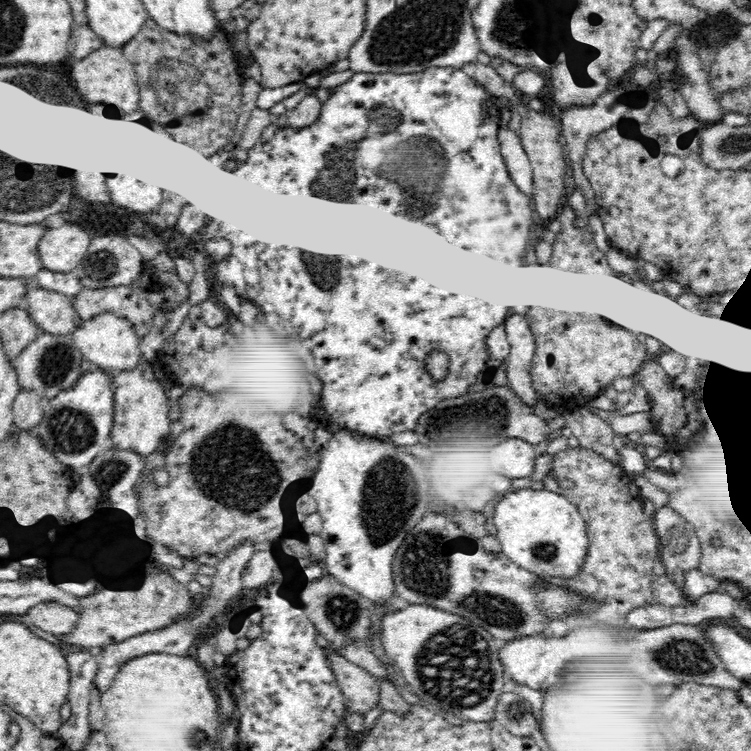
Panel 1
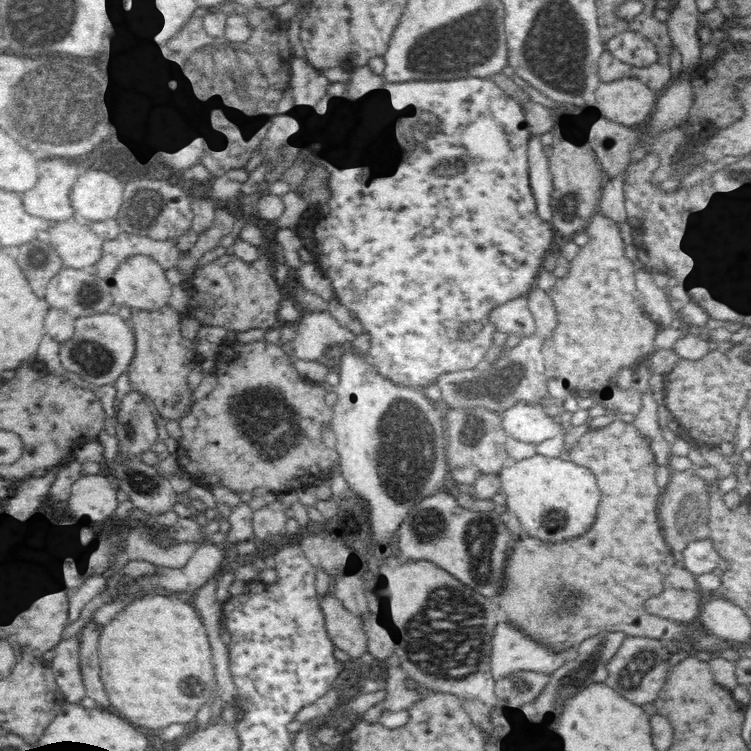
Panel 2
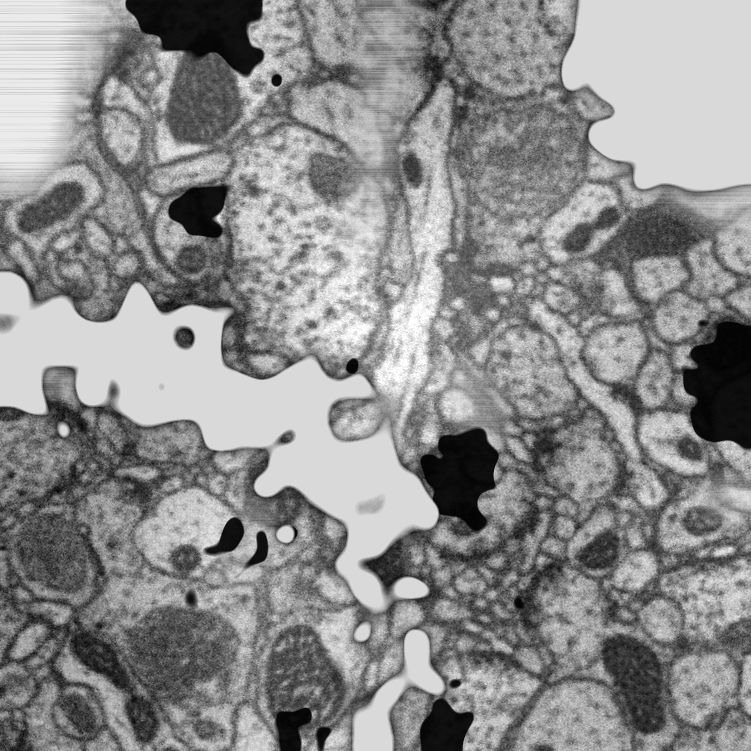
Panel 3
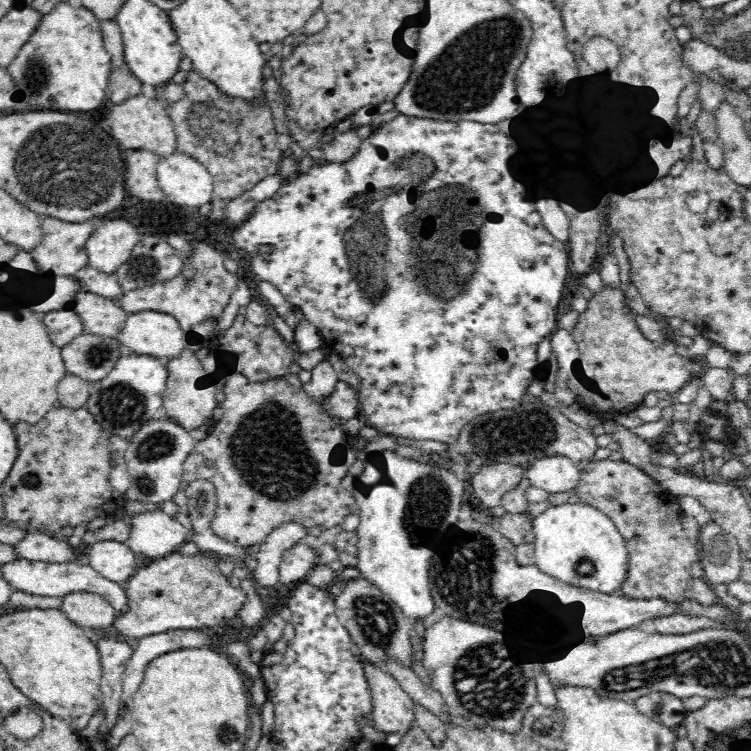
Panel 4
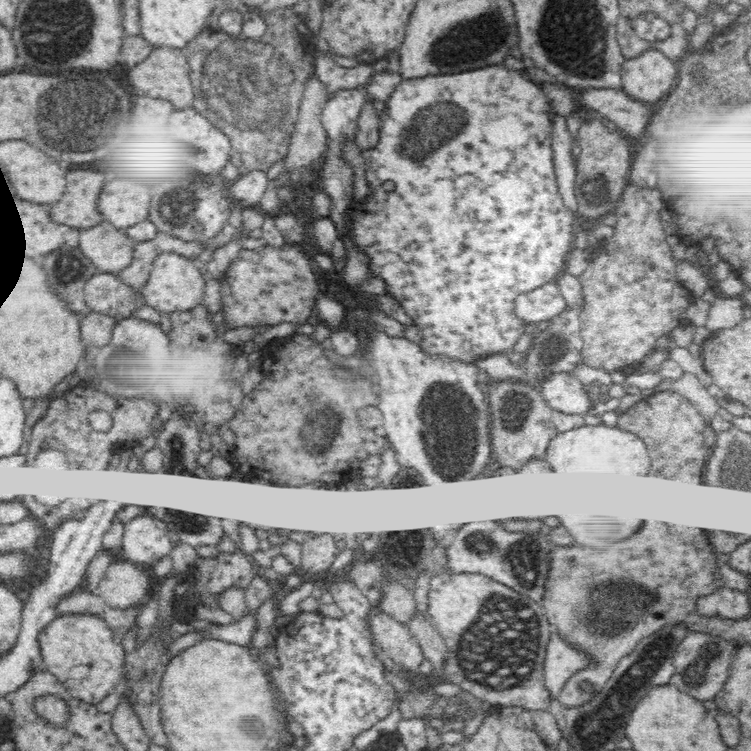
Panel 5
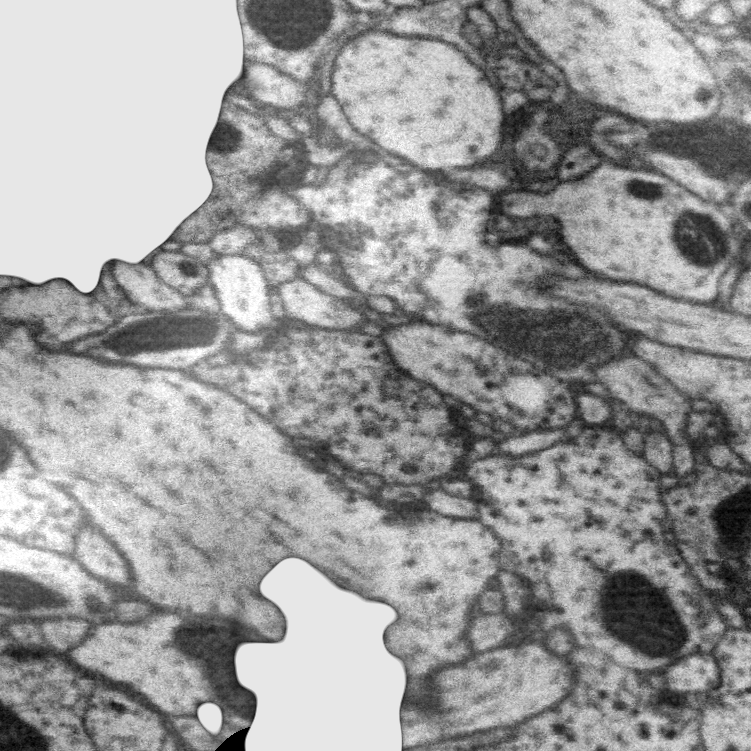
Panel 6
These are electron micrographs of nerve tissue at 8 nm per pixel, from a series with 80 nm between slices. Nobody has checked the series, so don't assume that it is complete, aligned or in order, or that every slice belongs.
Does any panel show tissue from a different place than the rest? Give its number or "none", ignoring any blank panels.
6

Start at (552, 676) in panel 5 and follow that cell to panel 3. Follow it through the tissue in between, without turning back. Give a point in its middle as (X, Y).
(253, 745)

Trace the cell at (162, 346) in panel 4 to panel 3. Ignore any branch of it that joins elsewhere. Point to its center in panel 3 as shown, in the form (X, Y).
(613, 353)

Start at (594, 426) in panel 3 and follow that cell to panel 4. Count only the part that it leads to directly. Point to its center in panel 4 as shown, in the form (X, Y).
(190, 395)

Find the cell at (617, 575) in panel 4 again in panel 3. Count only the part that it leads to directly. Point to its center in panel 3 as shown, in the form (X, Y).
(187, 532)

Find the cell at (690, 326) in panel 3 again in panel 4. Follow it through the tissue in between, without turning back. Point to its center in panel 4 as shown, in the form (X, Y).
(102, 317)

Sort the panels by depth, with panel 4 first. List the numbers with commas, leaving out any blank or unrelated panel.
4, 1, 2, 5, 3

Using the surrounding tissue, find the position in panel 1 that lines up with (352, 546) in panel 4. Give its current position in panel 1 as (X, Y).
(316, 547)

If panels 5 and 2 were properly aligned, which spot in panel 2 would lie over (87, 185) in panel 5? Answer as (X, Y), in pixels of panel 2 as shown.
(57, 175)

